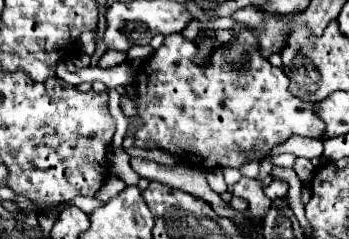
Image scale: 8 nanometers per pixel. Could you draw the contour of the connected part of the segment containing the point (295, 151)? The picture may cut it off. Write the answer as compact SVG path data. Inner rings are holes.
M290 137L284 145L278 145L276 149L272 149L272 155L278 153L292 153L296 157L306 157L306 159L314 159L314 157L322 157L322 141L320 139L306 139L306 137Z

